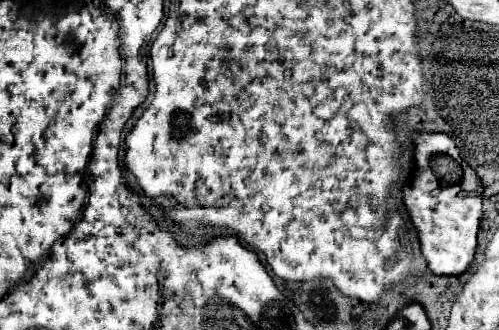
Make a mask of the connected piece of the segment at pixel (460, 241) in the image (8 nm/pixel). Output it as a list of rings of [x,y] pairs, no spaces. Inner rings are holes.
[[[422,133],[422,135],[416,135],[416,137],[414,137],[414,145],[416,145],[416,151],[414,151],[414,157],[416,157],[416,171],[414,171],[414,177],[412,177],[412,181],[410,181],[410,183],[408,183],[408,185],[406,185],[406,187],[404,187],[404,205],[406,205],[406,209],[408,209],[408,213],[410,213],[410,219],[412,219],[412,223],[414,223],[414,227],[416,227],[416,229],[418,229],[418,235],[420,235],[420,243],[422,243],[422,255],[424,255],[424,259],[426,259],[426,261],[428,261],[428,269],[430,269],[430,271],[432,271],[432,273],[436,273],[436,275],[462,275],[462,273],[464,273],[464,271],[468,271],[468,269],[470,269],[470,265],[472,265],[472,263],[474,263],[474,255],[476,255],[476,235],[478,235],[478,227],[480,227],[480,219],[482,219],[482,183],[478,183],[478,181],[480,181],[480,177],[478,177],[478,175],[476,175],[476,173],[474,173],[474,169],[472,169],[472,167],[470,167],[470,165],[468,165],[468,163],[466,163],[466,161],[464,161],[464,159],[462,159],[462,157],[460,157],[460,151],[458,151],[458,147],[456,147],[456,145],[454,145],[454,141],[452,141],[452,139],[450,139],[450,137],[448,137],[448,135],[444,135],[444,133]],[[460,181],[476,181],[476,183],[478,183],[478,185],[472,185],[472,187],[466,187],[466,189],[462,189],[462,187],[460,187],[460,191],[462,191],[462,195],[464,195],[464,197],[458,197],[458,185],[460,185]]]

